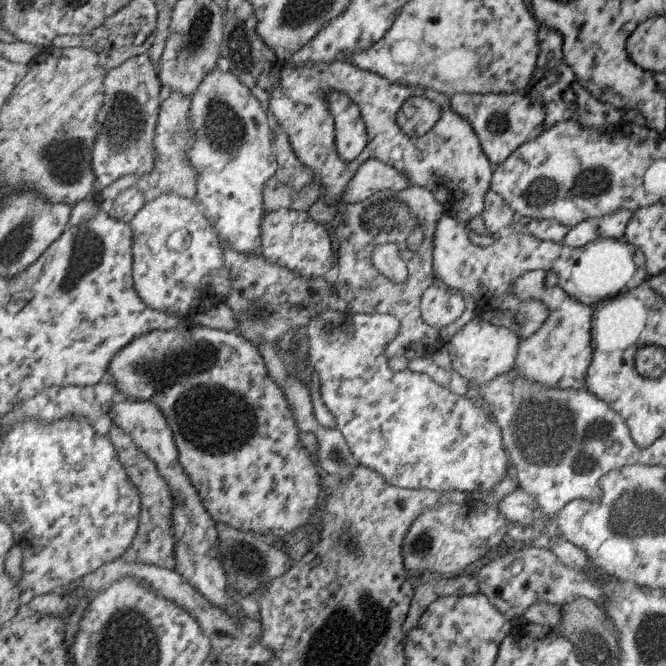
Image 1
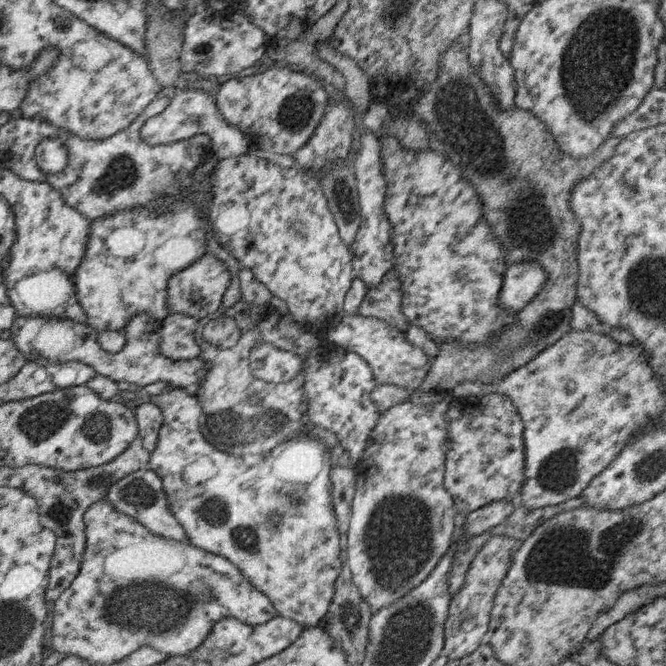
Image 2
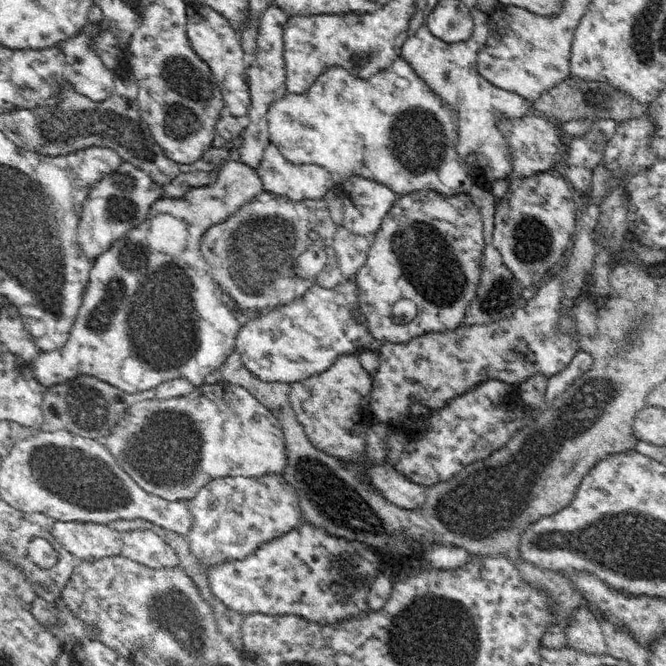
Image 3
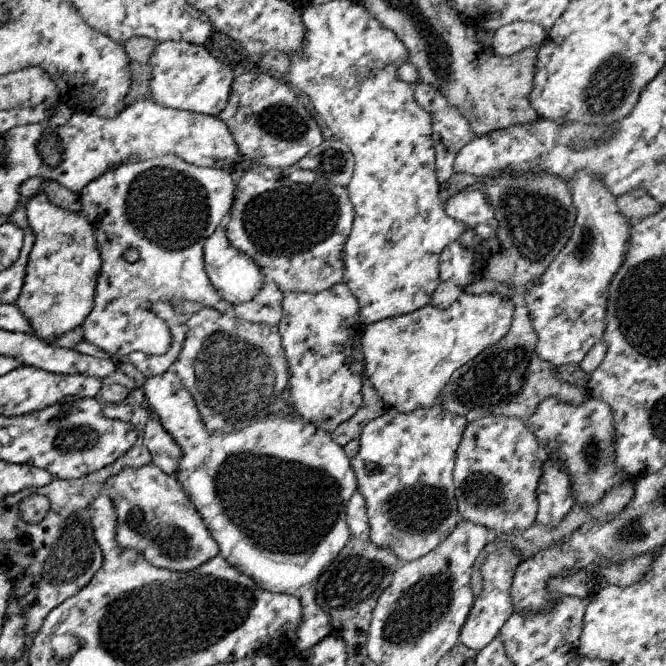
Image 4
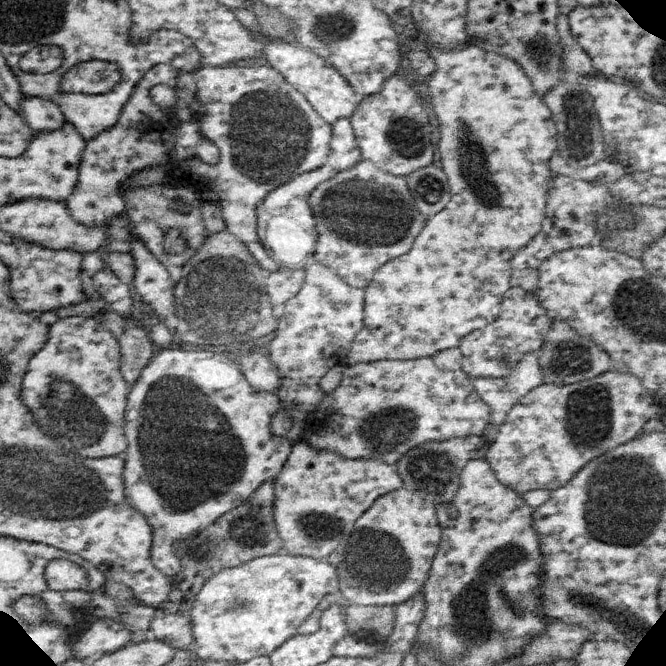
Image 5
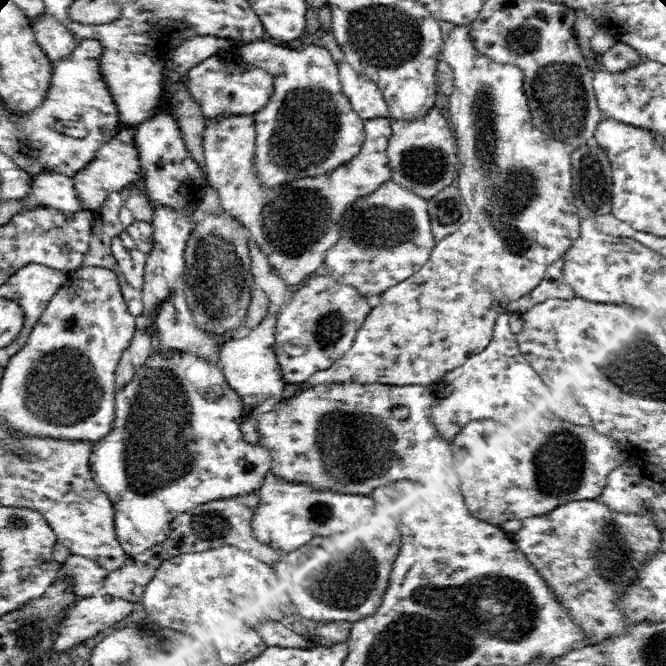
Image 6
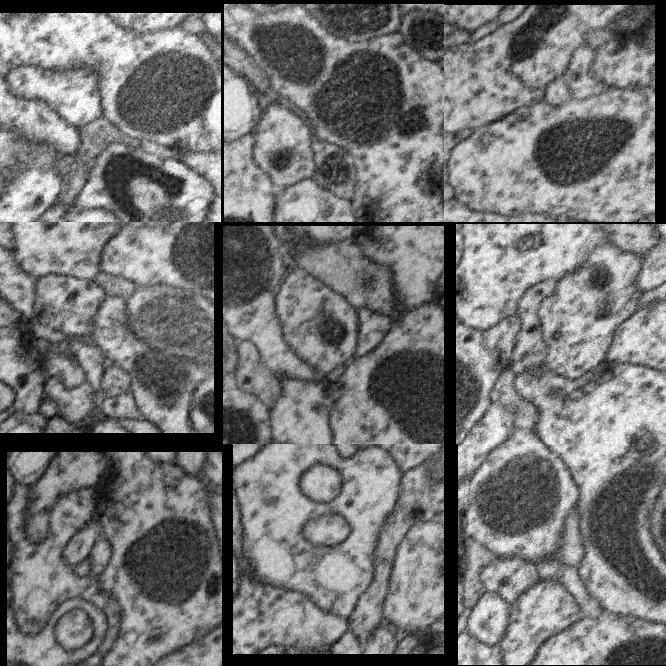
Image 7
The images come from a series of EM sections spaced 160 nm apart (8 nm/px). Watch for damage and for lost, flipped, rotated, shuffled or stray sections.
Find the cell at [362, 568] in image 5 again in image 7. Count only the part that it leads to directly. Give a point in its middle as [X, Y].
[517, 500]

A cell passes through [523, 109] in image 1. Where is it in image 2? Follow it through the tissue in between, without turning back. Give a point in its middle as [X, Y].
[138, 496]

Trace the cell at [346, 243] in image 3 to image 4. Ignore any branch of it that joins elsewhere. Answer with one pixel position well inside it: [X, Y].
[265, 308]

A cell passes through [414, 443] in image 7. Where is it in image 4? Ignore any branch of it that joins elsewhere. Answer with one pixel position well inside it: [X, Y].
[408, 359]

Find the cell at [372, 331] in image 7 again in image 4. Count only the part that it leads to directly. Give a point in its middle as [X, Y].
[348, 68]

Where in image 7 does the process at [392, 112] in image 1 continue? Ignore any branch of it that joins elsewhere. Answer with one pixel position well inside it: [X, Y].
[272, 510]

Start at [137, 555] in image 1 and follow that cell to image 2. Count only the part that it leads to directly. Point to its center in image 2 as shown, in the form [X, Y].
[526, 183]

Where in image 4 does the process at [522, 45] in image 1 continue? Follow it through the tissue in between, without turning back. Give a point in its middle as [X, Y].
[134, 626]

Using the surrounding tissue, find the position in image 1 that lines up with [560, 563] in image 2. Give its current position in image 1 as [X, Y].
[56, 158]

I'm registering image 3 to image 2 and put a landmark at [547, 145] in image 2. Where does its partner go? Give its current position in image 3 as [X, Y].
[553, 507]

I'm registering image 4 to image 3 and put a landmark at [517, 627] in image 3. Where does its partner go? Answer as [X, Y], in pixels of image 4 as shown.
[660, 218]

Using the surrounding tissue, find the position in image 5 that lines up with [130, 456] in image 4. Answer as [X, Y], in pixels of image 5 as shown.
[96, 323]

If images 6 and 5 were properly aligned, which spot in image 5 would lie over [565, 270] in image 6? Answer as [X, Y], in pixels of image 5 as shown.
[564, 219]

